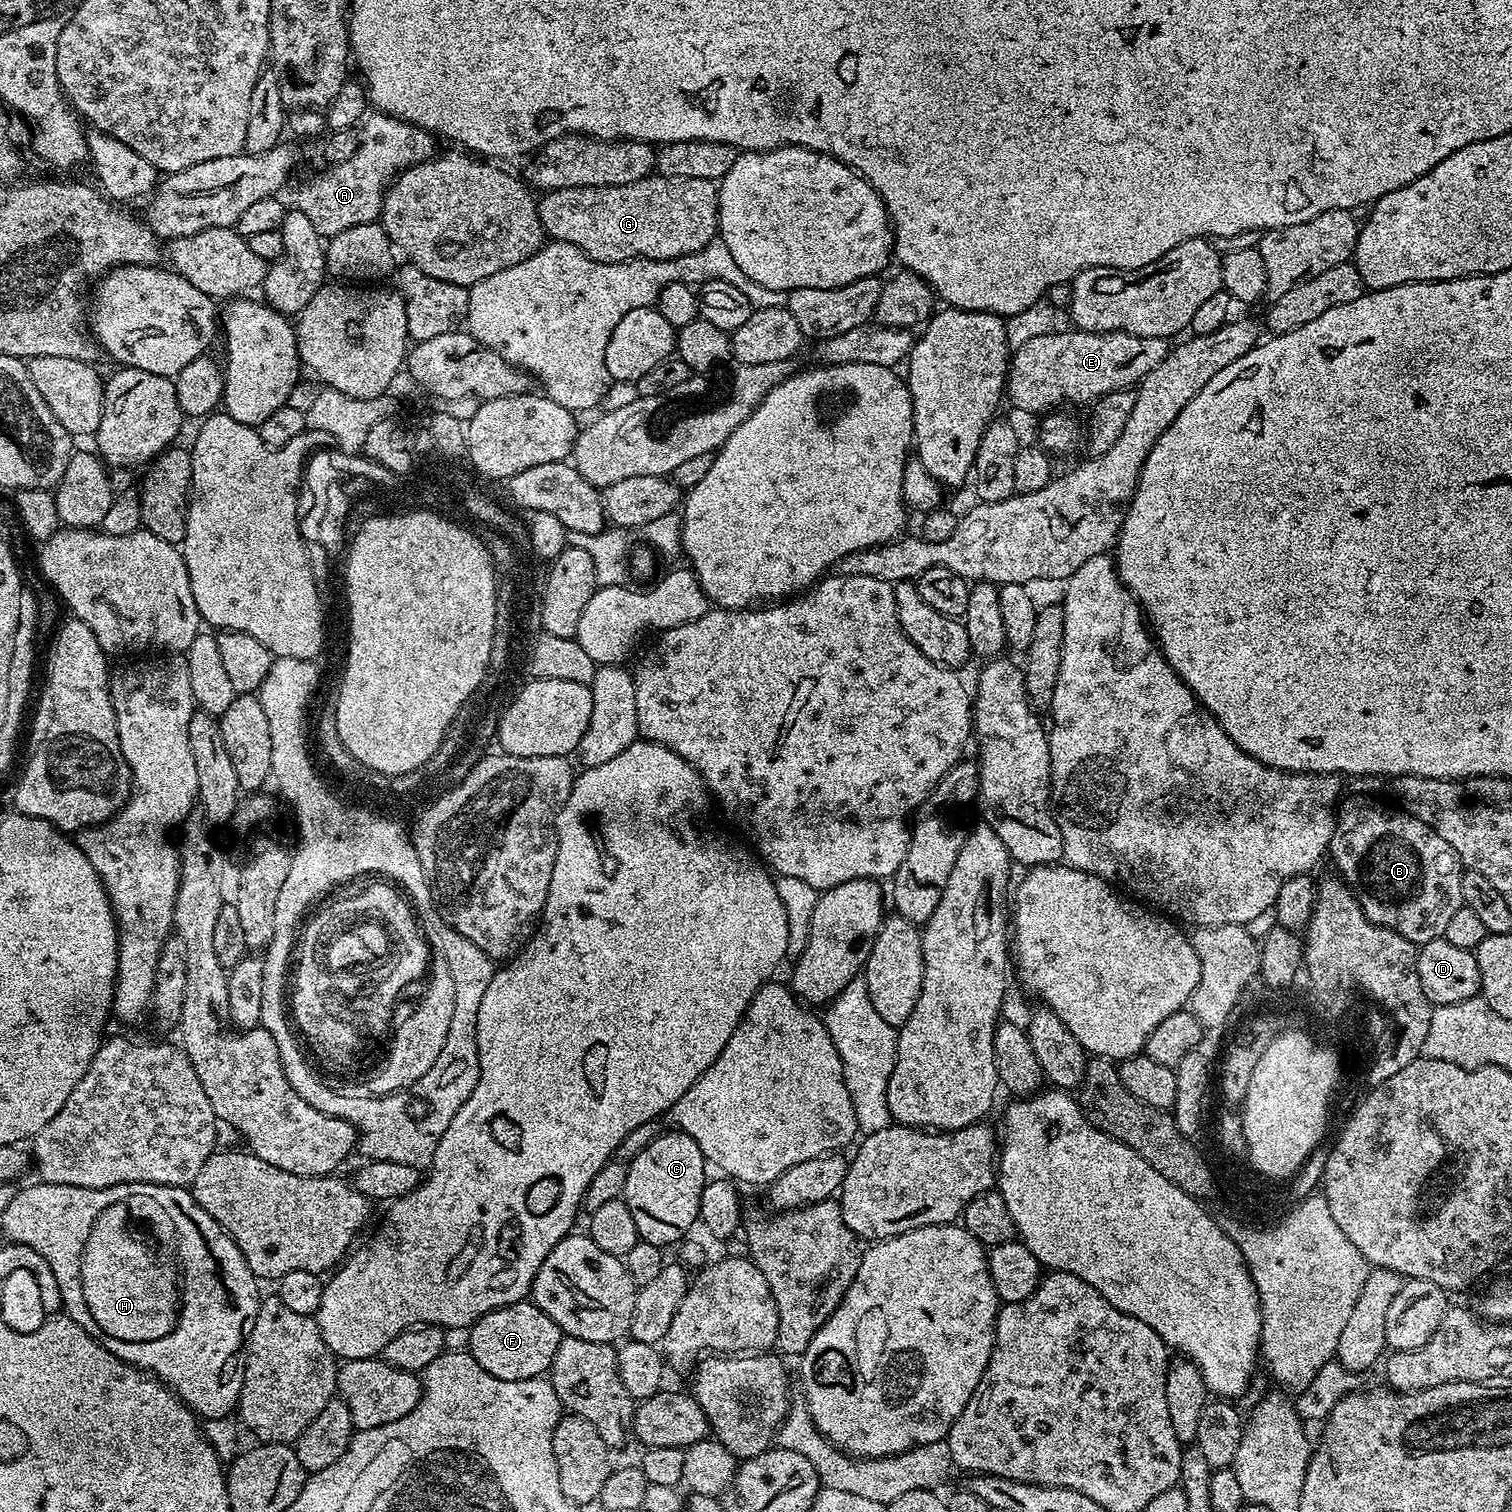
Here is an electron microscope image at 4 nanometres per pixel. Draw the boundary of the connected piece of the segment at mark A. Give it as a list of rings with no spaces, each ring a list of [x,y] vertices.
[[[379,110],[363,121],[359,134],[360,145],[352,159],[325,167],[325,172],[296,192],[294,208],[310,218],[320,237],[331,238],[350,226],[377,223],[388,185],[407,168],[433,159],[438,152],[433,133]]]

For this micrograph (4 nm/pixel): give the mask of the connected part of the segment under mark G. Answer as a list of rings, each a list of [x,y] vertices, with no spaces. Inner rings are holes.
[[[649,174],[638,182],[626,182],[626,186],[570,186],[569,188],[559,188],[553,192],[545,192],[539,197],[538,211],[540,221],[545,233],[552,240],[570,242],[578,246],[590,258],[594,258],[599,264],[617,264],[623,260],[635,260],[643,258],[645,260],[673,260],[686,254],[694,254],[702,250],[711,240],[717,239],[720,227],[720,215],[718,214],[718,184],[715,180],[706,178],[686,178],[685,176],[662,176],[659,174]]]

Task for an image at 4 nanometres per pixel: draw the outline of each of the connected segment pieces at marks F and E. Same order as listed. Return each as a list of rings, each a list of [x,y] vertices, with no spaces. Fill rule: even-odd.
[[[528,1298],[498,1310],[490,1310],[470,1325],[466,1335],[466,1350],[474,1362],[478,1362],[486,1374],[494,1374],[494,1378],[502,1378],[506,1382],[543,1377],[551,1369],[554,1354],[558,1354],[562,1339],[560,1327],[554,1318],[550,1318],[550,1314],[546,1314]]]
[[[1071,331],[1047,332],[1042,334],[1042,338],[1034,338],[1026,342],[1026,346],[1015,349],[1011,353],[1010,367],[1006,377],[1006,396],[1007,399],[1012,399],[1022,411],[1047,414],[1059,409],[1061,405],[1091,405],[1114,390],[1139,385],[1140,380],[1146,378],[1146,374],[1150,374],[1150,370],[1154,370],[1158,362],[1165,360],[1170,351],[1169,341],[1162,338],[1142,338],[1138,334],[1126,334],[1125,332]]]

